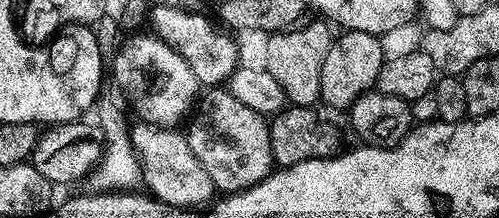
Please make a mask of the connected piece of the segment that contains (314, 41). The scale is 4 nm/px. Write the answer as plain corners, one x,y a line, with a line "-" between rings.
324,19
315,20
305,20
291,29
271,34
267,38
268,46
264,49
263,68
274,77
285,92
287,100
296,107
312,107
320,101
322,63
334,40
329,22

